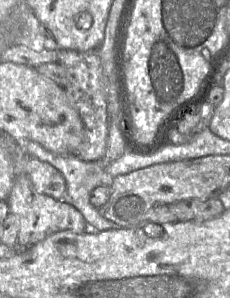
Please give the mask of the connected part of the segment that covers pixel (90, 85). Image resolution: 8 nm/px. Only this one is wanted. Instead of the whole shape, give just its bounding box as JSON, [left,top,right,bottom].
[57,50,108,162]

